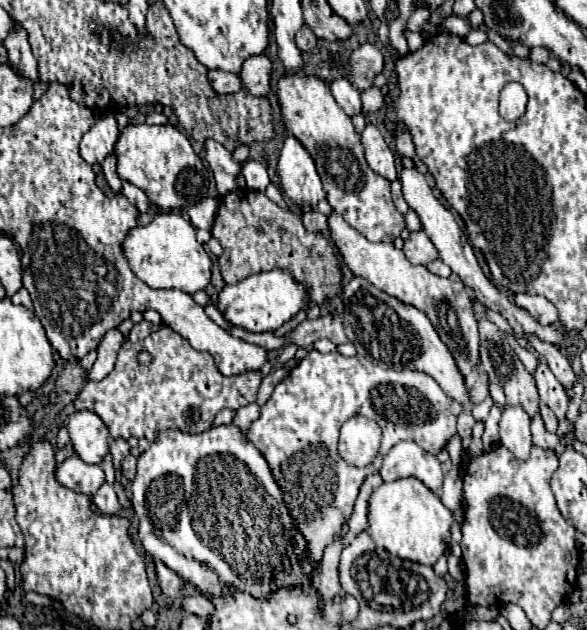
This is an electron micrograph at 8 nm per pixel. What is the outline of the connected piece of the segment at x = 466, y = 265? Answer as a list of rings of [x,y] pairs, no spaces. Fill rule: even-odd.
[[[411,167],[411,169],[401,169],[401,185],[403,185],[405,201],[407,201],[409,207],[415,209],[417,215],[421,217],[423,231],[425,231],[427,237],[433,241],[435,249],[439,251],[439,257],[453,269],[453,273],[457,273],[457,275],[461,277],[461,281],[463,281],[469,289],[473,289],[475,297],[477,297],[485,307],[489,307],[489,309],[493,309],[493,311],[499,311],[499,313],[509,321],[509,325],[513,327],[513,331],[517,331],[517,333],[523,331],[523,333],[537,335],[539,339],[549,341],[549,343],[559,343],[559,345],[563,343],[561,331],[559,331],[555,325],[547,325],[547,327],[539,325],[525,309],[517,307],[501,289],[497,289],[497,287],[483,275],[483,271],[481,271],[481,267],[479,267],[479,263],[477,263],[477,259],[475,259],[473,247],[469,245],[463,229],[461,229],[459,223],[455,221],[455,215],[453,215],[445,205],[439,203],[439,199],[433,195],[433,191],[429,189],[429,185],[425,183],[425,177],[423,177],[417,169],[413,169],[413,167]]]

